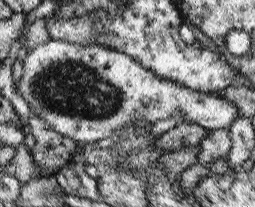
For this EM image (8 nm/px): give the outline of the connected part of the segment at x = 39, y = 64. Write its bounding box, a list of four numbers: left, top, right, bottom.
[17,39,238,144]

